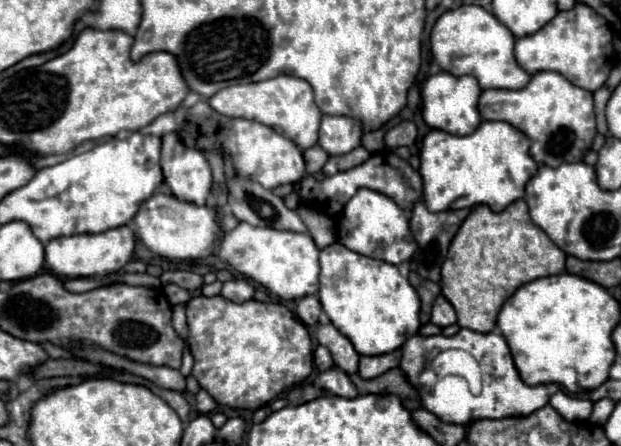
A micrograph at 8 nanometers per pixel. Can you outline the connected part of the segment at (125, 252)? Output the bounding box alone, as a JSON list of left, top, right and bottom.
[44,226,134,278]

